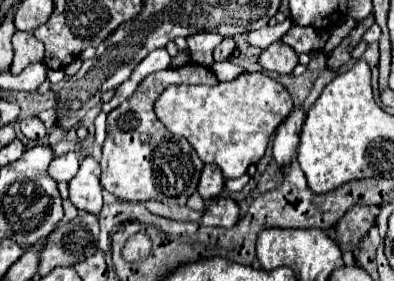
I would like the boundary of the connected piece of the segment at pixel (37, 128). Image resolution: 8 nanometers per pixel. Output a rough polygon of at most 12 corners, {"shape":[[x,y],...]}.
{"shape":[[37,116],[21,120],[23,136],[39,142],[47,134]]}

